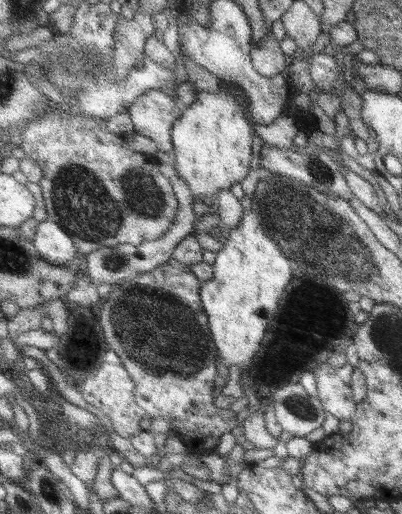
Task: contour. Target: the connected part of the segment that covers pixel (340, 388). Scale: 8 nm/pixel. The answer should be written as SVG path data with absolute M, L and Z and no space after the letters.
M328 361L316 366L316 392L323 404L323 410L328 411L339 421L351 420L356 411L357 402L353 398L350 380L353 366L346 363L338 369L333 369Z

